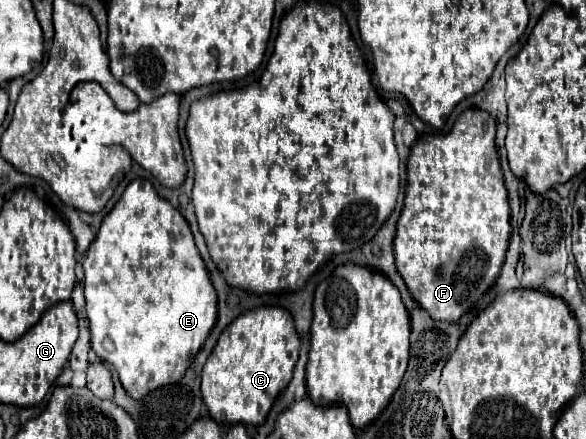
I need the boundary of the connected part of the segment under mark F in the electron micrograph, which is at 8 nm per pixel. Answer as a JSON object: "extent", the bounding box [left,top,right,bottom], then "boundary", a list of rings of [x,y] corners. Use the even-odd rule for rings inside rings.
{"extent":[393,109,511,321],"boundary":[[[467,109],[459,115],[453,129],[445,137],[425,135],[421,139],[417,139],[415,145],[411,147],[411,155],[409,155],[409,161],[407,161],[405,205],[403,205],[399,223],[397,223],[397,231],[395,231],[395,239],[393,239],[393,253],[395,253],[397,271],[403,277],[405,285],[409,287],[409,293],[419,303],[419,307],[429,311],[429,315],[433,315],[433,319],[437,319],[437,321],[457,321],[463,313],[467,313],[481,299],[481,295],[495,283],[495,279],[497,279],[497,275],[503,267],[503,261],[505,261],[505,253],[507,253],[507,245],[509,245],[509,237],[511,237],[511,225],[509,225],[507,189],[505,189],[505,183],[503,183],[503,171],[501,171],[501,165],[499,165],[495,135],[497,135],[497,123],[487,111]]]}

